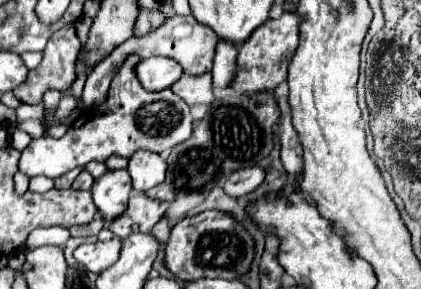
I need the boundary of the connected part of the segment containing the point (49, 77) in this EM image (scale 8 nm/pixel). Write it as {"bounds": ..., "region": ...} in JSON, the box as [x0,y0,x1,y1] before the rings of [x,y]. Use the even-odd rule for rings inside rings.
{"bounds":[17,23,79,103],"region":[[[69,23],[65,27],[61,27],[57,33],[51,35],[45,51],[43,51],[43,61],[39,63],[37,69],[29,71],[29,77],[17,87],[17,99],[23,103],[41,103],[43,93],[49,89],[57,89],[57,91],[65,91],[73,79],[75,79],[75,61],[77,61],[77,53],[79,53],[79,37],[75,31],[75,25]]]}

